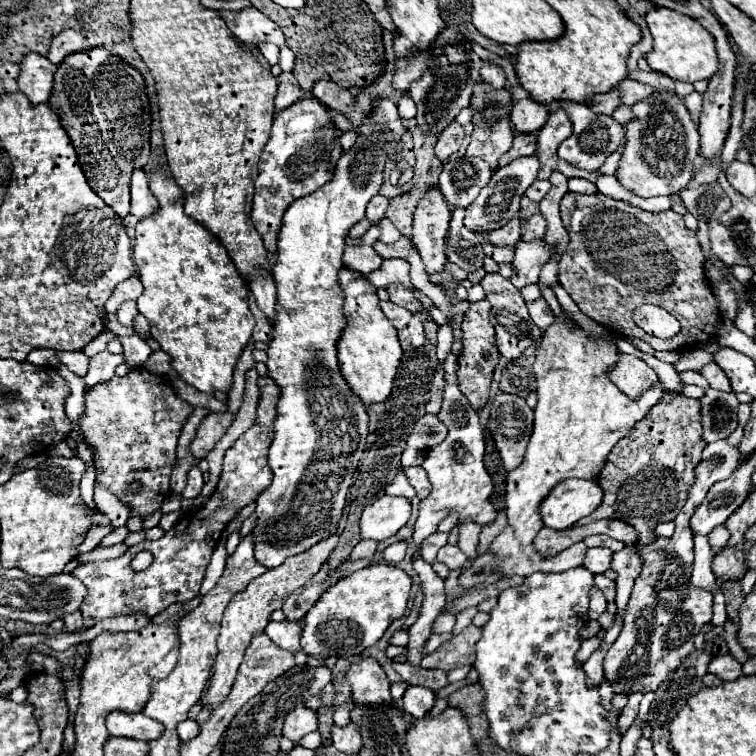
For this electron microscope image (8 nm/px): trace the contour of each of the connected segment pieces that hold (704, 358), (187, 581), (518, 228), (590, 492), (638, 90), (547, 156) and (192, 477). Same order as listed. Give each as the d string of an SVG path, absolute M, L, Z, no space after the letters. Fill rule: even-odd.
M696 346L696 348L688 348L680 354L680 360L674 364L676 372L684 372L684 370L702 370L702 366L706 366L708 362L712 362L712 354L702 348L702 346Z
M270 376L260 378L258 386L260 386L258 418L254 426L246 430L232 444L232 448L226 450L224 468L210 500L200 508L186 510L180 516L180 520L168 532L164 532L160 540L144 540L128 548L118 558L82 564L72 572L76 578L84 582L84 586L90 592L86 596L86 604L82 604L80 608L86 628L92 628L98 620L128 612L146 612L146 616L152 618L172 602L188 602L196 598L210 556L218 540L222 538L226 524L238 514L240 508L254 502L256 494L260 494L260 490L264 490L272 482L272 470L268 466L268 448L274 438L274 420L276 420L276 404L280 400L280 388ZM142 548L152 552L154 562L142 572L132 572L130 558Z
M516 214L512 220L508 220L508 224L504 224L500 230L492 230L490 232L490 242L492 244L500 244L500 246L506 246L506 244L516 244L520 240L520 234L522 234L522 224L520 224L520 214Z
M568 478L560 482L540 504L544 526L564 530L574 526L580 518L592 514L602 502L602 490L596 480Z
M630 78L620 82L617 88L621 92L622 102L628 106L632 106L636 102L648 97L646 96L646 84Z
M556 110L550 114L548 122L542 126L542 130L538 132L538 148L536 148L536 156L540 158L540 174L538 178L544 180L548 178L554 170L564 172L566 176L582 176L586 180L594 180L596 176L590 176L584 170L578 170L574 166L570 166L568 162L564 162L562 158L558 158L556 150L560 146L560 142L564 142L568 136L572 134L572 122L568 120L564 110Z
M192 466L188 470L188 486L184 488L182 496L184 498L196 498L200 494L200 490L202 490L202 484L204 484L204 478L202 478L200 468L198 466Z

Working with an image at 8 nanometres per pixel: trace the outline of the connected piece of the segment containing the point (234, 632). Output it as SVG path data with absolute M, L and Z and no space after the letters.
M330 534L324 542L318 542L316 546L308 548L306 552L302 554L296 554L296 556L290 556L286 558L280 566L276 566L274 570L268 570L266 574L254 578L254 582L250 582L242 592L238 592L230 604L226 606L224 610L224 616L222 616L222 624L220 624L220 634L218 634L218 656L214 660L214 666L212 666L212 674L208 678L208 684L206 684L206 690L202 694L202 702L208 704L210 708L216 706L216 702L222 702L228 694L228 690L232 688L232 682L234 682L234 676L236 676L236 670L242 662L242 656L244 656L244 650L252 638L252 634L256 632L262 632L264 626L270 622L270 614L274 610L278 610L284 600L300 586L304 586L318 570L320 566L326 562L330 550L338 544L338 534Z

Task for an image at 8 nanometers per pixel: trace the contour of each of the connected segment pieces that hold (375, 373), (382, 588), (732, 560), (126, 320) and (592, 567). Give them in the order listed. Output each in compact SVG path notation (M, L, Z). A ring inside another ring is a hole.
M342 268L340 286L344 290L344 318L346 318L346 328L338 338L340 372L364 404L382 402L388 398L392 390L396 368L402 358L402 348L396 338L396 328L388 322L388 318L380 310L376 288L372 282L368 282L366 274L354 272L350 268Z
M372 564L330 586L306 614L302 650L308 656L360 656L406 612L412 578L394 564Z
M726 546L712 556L712 572L724 580L740 580L746 574L746 564L740 546Z
M126 300L124 304L120 304L116 316L118 316L118 322L120 322L120 324L124 324L124 326L132 326L132 320L138 316L136 302L134 302L134 300Z
M588 548L584 554L584 566L594 574L608 570L610 560L612 560L612 552L606 548Z

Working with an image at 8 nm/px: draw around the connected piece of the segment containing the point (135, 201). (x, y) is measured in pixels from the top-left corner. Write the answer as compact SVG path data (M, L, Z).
M134 170L132 182L130 182L130 192L132 192L132 210L130 210L130 214L134 214L136 218L152 216L158 210L158 200L150 192L146 170Z

